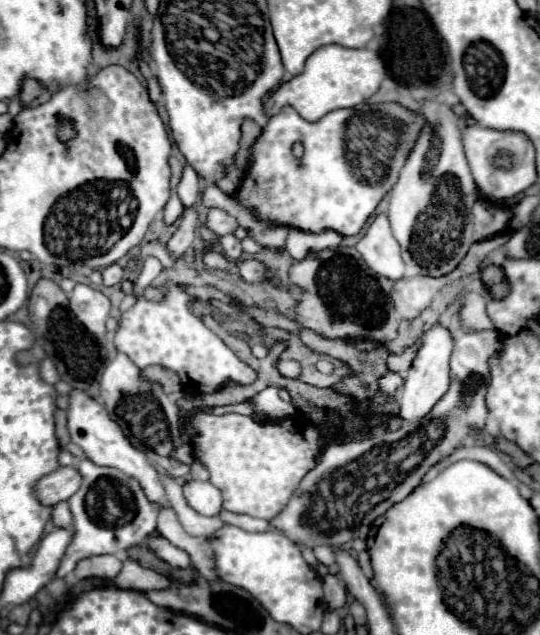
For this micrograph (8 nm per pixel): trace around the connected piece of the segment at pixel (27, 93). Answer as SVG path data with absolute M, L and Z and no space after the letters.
M32 77L24 79L24 87L22 87L22 105L26 105L26 103L32 101L32 99L36 99L36 97L40 95L40 91L42 91L42 87L40 87L40 83L38 83L36 79L32 79Z

